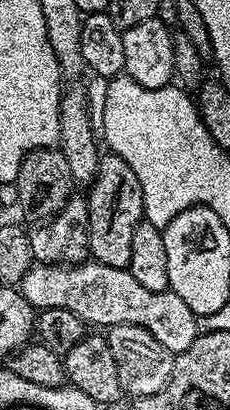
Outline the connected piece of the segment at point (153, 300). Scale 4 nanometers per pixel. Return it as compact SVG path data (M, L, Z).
M86 262L72 266L60 264L38 264L27 270L20 282L19 291L22 298L35 310L58 308L71 310L86 325L102 324L105 330L117 324L134 324L143 326L158 342L163 342L167 350L174 354L185 352L191 342L199 335L199 317L193 313L191 306L179 298L173 291L148 292L135 282L128 268L116 268L96 262Z

